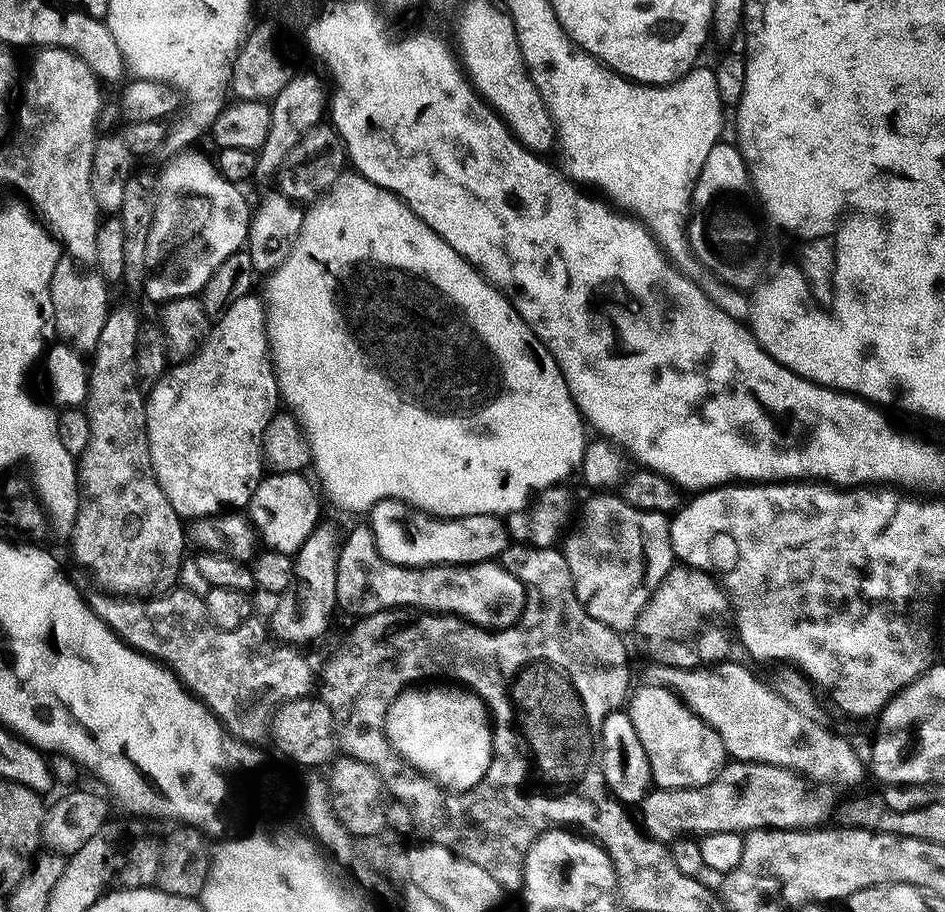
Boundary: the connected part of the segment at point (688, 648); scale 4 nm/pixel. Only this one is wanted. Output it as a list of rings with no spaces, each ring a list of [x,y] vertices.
[[[676,566],[664,576],[644,607],[636,632],[646,639],[646,652],[653,663],[696,670],[729,657],[731,631],[729,621],[726,622],[729,610],[727,595],[709,573]]]

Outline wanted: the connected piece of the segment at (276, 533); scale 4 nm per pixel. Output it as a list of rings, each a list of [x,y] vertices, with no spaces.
[[[291,472],[290,474],[268,474],[268,475],[265,475],[264,479],[261,480],[260,482],[260,485],[258,485],[258,487],[256,487],[256,493],[254,494],[254,498],[252,499],[252,503],[250,505],[250,521],[251,521],[251,525],[255,531],[255,535],[257,537],[259,537],[259,539],[262,541],[262,539],[264,539],[264,548],[267,549],[267,551],[270,551],[270,552],[277,552],[278,554],[282,554],[282,555],[286,555],[286,556],[289,556],[289,557],[295,557],[296,553],[297,552],[300,552],[302,550],[302,546],[306,546],[306,542],[310,542],[310,534],[314,534],[314,530],[316,528],[319,528],[321,523],[322,523],[322,517],[320,517],[320,500],[321,500],[321,497],[318,495],[318,492],[317,492],[317,489],[314,487],[314,484],[313,484],[313,488],[312,489],[312,484],[310,481],[308,481],[309,477],[307,475],[304,475],[304,474],[301,474],[301,473],[298,473],[298,472]]]

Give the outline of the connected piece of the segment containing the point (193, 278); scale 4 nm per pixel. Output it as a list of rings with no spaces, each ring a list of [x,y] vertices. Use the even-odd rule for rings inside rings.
[[[189,150],[173,157],[169,164],[160,180],[162,192],[156,200],[154,226],[151,227],[147,250],[147,282],[143,287],[144,294],[158,306],[201,295],[214,271],[226,259],[245,249],[254,215],[252,206],[241,193],[243,191],[220,171],[213,159],[211,161],[196,150]]]

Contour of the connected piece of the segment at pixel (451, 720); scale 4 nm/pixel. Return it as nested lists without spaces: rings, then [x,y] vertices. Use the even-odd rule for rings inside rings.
[[[428,686],[425,692],[414,692],[416,690],[405,690],[397,697],[396,701],[389,706],[388,716],[384,719],[384,725],[382,727],[385,735],[388,737],[390,748],[393,752],[396,752],[399,759],[407,765],[411,771],[426,776],[431,780],[435,780],[439,785],[443,785],[444,788],[451,790],[453,793],[457,792],[469,792],[471,788],[477,788],[479,784],[484,781],[486,774],[490,770],[492,765],[492,758],[494,755],[494,728],[490,723],[490,713],[487,706],[479,699],[479,697],[471,690],[465,690],[460,688],[430,688],[434,686]]]

